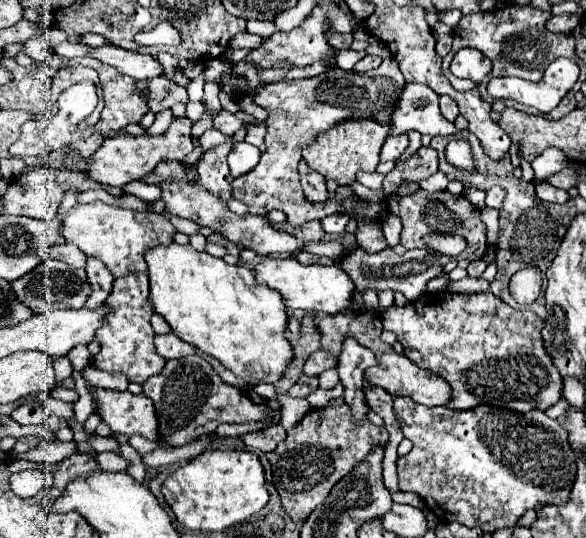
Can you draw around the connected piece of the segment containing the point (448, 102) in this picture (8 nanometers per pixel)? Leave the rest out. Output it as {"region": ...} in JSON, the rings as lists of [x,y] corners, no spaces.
{"region":[[[441,96],[441,114],[449,122],[455,122],[455,118],[459,116],[459,108],[457,108],[457,104],[449,96]]]}

